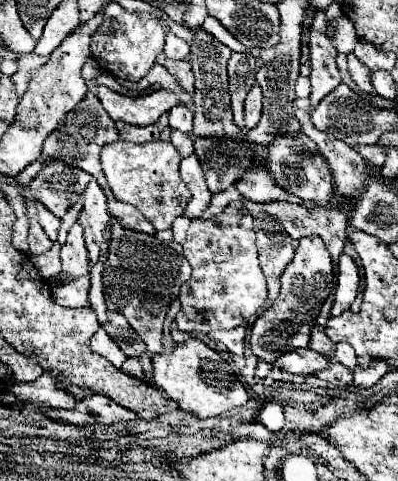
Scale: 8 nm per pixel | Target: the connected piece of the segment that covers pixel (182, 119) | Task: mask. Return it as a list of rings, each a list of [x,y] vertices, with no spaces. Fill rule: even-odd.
[[[176,106],[174,112],[168,114],[170,128],[180,130],[184,134],[192,134],[192,112],[186,106]]]

